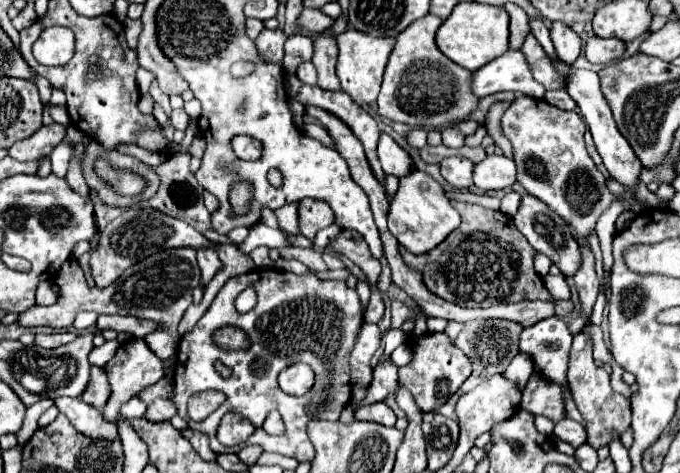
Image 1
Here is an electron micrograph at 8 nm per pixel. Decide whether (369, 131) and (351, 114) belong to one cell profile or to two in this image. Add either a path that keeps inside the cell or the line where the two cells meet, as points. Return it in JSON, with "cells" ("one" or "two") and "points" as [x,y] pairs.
{"cells":"one","points":[[370,127]]}

